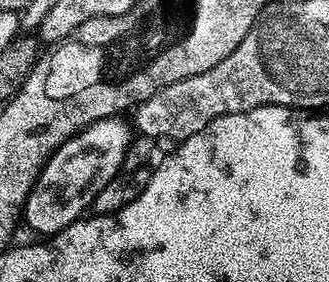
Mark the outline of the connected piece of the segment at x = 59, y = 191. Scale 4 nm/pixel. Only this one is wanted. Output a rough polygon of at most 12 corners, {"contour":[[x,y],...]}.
{"contour":[[109,116],[50,155],[24,224],[49,238],[122,171],[131,125]]}

